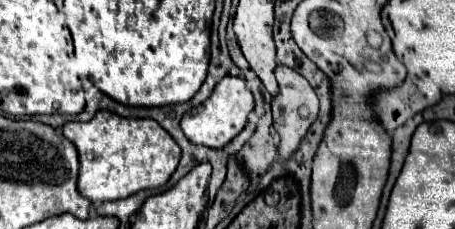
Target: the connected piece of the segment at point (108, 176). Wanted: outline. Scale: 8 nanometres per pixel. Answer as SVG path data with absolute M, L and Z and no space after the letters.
M98 111L94 119L86 123L70 121L62 127L64 135L76 145L80 155L80 175L78 175L78 191L90 199L92 203L102 201L118 201L134 195L140 189L154 189L168 183L170 175L176 171L180 161L178 143L166 133L154 119L124 119L110 111Z

